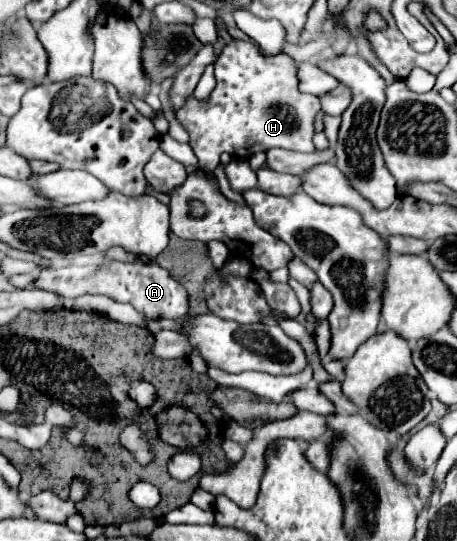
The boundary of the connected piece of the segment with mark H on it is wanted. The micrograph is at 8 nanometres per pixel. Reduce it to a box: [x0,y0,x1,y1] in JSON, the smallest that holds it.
[176,40,320,172]

